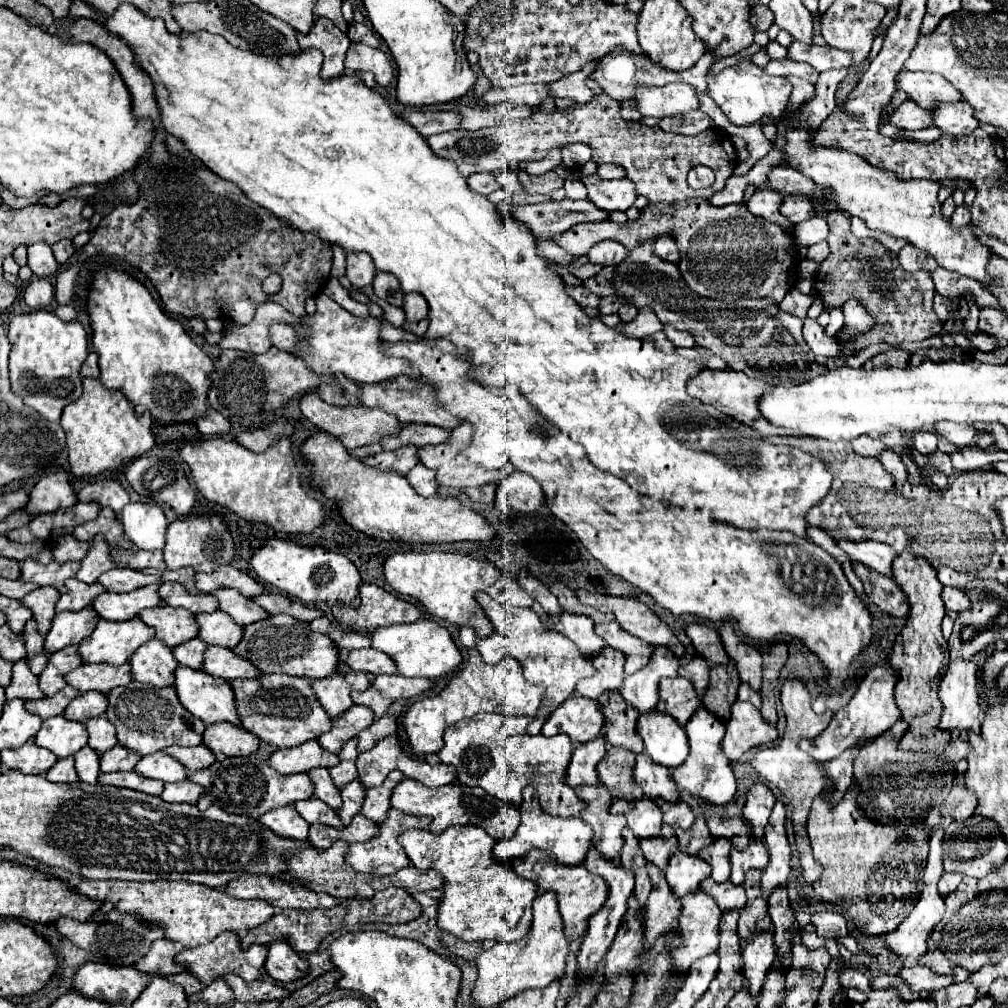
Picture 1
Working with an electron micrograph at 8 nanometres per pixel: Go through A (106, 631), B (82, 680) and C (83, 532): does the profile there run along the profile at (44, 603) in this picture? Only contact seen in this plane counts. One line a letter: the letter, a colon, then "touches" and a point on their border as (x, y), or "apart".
A: apart
B: apart
C: apart

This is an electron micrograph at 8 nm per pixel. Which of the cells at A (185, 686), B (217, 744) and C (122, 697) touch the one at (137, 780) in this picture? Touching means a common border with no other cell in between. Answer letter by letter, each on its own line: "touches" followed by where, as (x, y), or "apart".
A: apart
B: apart
C: apart

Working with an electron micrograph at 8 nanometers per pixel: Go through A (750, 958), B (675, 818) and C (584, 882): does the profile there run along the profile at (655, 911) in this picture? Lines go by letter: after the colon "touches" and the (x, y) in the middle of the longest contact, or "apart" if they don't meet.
A: apart
B: apart
C: apart

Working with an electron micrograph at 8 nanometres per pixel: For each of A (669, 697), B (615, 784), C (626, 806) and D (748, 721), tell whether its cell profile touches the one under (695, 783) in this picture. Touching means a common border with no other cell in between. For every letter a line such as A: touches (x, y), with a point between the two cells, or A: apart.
A: touches (692, 715)
B: apart
C: apart
D: touches (722, 746)

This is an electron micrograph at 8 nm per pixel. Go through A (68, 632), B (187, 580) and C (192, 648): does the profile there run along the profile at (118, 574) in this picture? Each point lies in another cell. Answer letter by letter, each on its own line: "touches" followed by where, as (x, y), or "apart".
A: apart
B: touches (158, 575)
C: apart

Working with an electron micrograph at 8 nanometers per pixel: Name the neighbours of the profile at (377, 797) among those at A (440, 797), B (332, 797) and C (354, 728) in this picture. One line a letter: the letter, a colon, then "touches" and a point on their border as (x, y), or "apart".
A: touches (392, 792)
B: apart
C: apart

